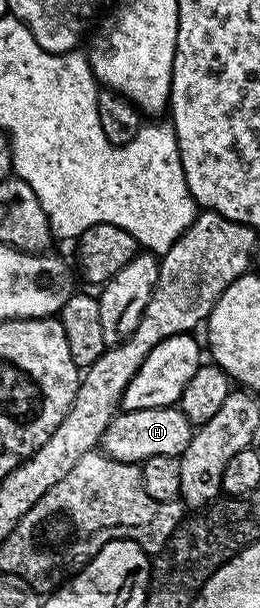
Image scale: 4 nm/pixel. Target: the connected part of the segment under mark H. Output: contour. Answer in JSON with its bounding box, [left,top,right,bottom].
[100,405,195,464]

